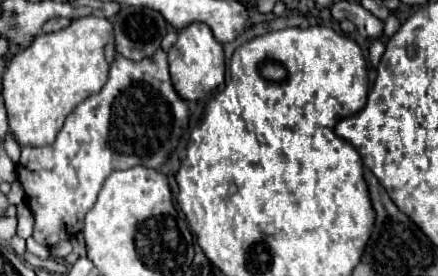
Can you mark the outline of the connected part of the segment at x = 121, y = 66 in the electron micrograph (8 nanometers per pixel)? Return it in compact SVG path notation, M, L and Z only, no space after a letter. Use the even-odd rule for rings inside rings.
M163 49L139 63L117 55L103 89L85 99L65 119L57 139L51 145L23 147L21 151L17 179L23 183L27 203L35 215L33 239L53 247L79 233L85 213L93 207L111 171L135 165L161 167L183 137L187 123L189 107L171 87L167 53Z

